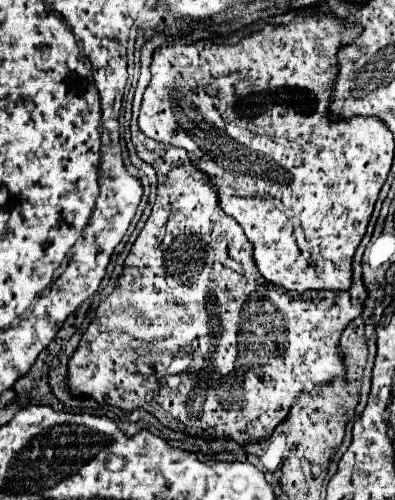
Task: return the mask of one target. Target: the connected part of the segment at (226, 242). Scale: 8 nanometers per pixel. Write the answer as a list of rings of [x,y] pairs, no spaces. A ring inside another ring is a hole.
[[[145,68],[133,98],[131,142],[135,144],[137,156],[151,164],[157,172],[157,198],[141,234],[131,246],[115,290],[101,300],[93,326],[85,330],[79,348],[67,362],[67,388],[71,396],[89,396],[101,406],[117,406],[125,412],[143,408],[173,432],[185,432],[205,440],[233,440],[239,446],[261,442],[267,440],[287,418],[293,402],[301,394],[309,392],[309,386],[345,378],[339,338],[347,328],[347,322],[363,312],[367,288],[363,284],[361,256],[371,232],[367,232],[355,252],[353,284],[347,292],[309,290],[303,294],[291,294],[281,286],[267,282],[253,262],[253,246],[241,226],[221,210],[217,188],[211,180],[191,164],[183,148],[155,142],[139,130],[137,116],[149,80],[151,72]],[[163,350],[195,350],[195,358],[191,362],[191,354],[167,354],[167,364],[161,362],[161,366],[157,364],[157,368],[147,370],[147,378],[143,378],[147,384],[141,386],[141,376],[133,376],[137,370],[135,360],[141,360],[149,352]],[[171,362],[177,368],[165,370]],[[171,374],[181,376],[175,388],[169,388],[167,384],[167,376]]]

